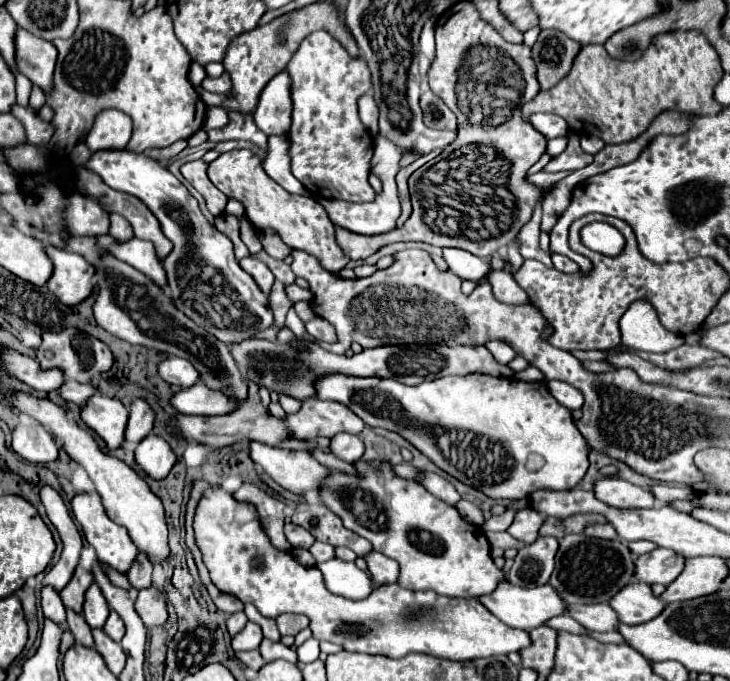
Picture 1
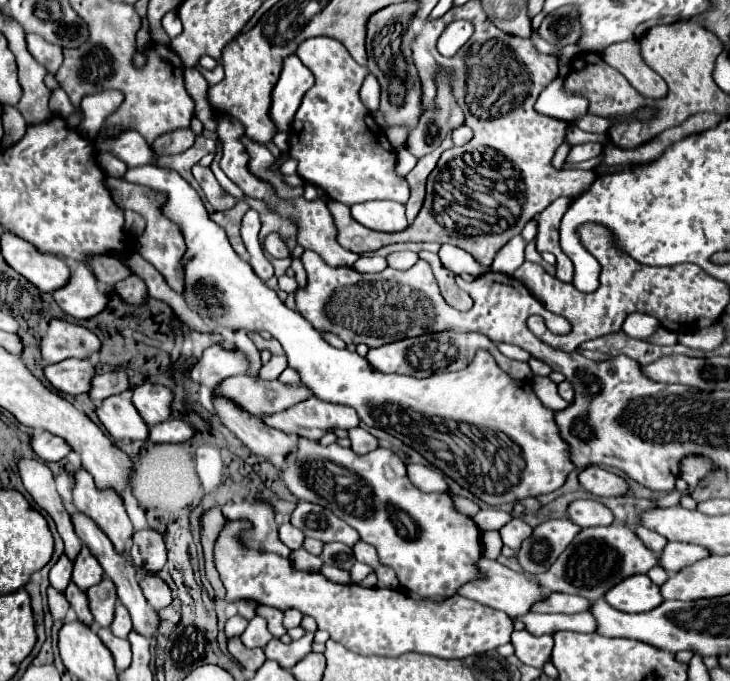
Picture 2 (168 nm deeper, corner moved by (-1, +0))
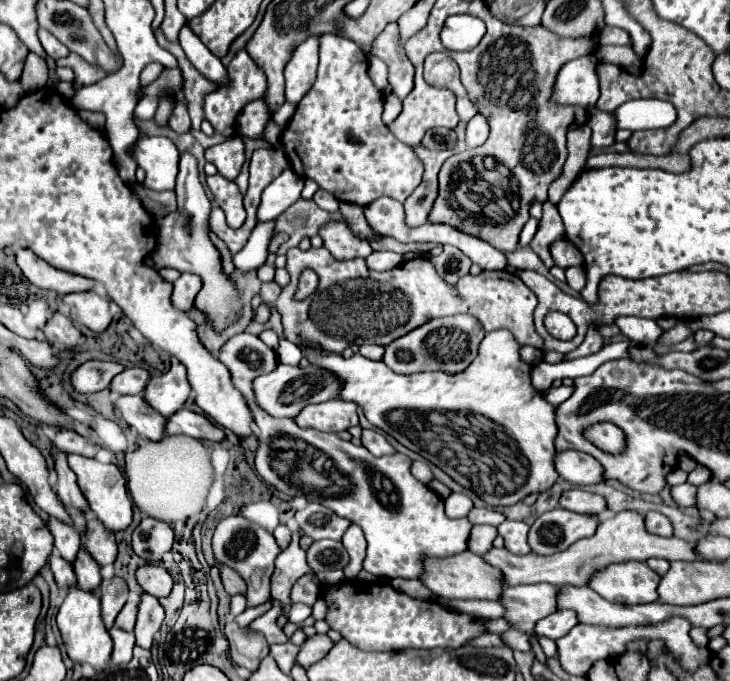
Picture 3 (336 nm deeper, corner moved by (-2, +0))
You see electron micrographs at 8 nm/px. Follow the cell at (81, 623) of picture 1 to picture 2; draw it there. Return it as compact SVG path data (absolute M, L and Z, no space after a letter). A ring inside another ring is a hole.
M69 583L67 591L65 591L65 597L77 617L77 621L83 621L83 625L93 625L93 615L89 613L89 605L87 605L87 595L83 591L79 591L73 583Z

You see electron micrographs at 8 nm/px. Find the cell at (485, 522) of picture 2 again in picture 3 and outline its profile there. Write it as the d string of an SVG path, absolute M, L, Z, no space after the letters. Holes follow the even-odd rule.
M474 507L474 509L468 513L468 519L470 519L470 523L474 523L474 525L488 523L488 525L494 525L494 527L504 521L504 517L500 517L498 511L494 511L494 509L478 509L478 507Z

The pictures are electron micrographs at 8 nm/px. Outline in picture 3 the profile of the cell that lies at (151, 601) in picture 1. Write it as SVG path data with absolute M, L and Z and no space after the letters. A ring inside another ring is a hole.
M152 563L136 569L136 581L148 595L152 595L156 599L170 595L170 589L172 589L172 583L174 583L170 573L164 567L152 565Z

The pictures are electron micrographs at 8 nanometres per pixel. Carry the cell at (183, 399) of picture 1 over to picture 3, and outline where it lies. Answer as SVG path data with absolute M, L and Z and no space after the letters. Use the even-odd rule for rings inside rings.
M278 365L276 371L254 379L254 393L256 393L258 405L264 411L268 411L270 415L296 417L306 405L336 399L340 393L340 385L342 385L342 381L334 373L328 373L328 369L320 369L316 365L308 365L306 369L292 367L292 365Z

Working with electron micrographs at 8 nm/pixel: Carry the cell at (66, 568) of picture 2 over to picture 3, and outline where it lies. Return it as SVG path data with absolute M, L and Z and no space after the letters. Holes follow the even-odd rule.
M52 519L48 521L48 527L54 535L54 547L66 561L74 561L78 547L80 547L80 533L74 529L74 525L68 525L64 521Z

